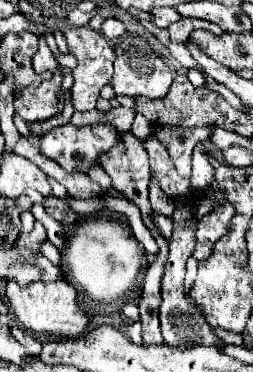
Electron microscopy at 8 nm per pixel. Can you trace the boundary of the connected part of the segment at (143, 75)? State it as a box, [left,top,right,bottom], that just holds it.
[112,38,174,98]

